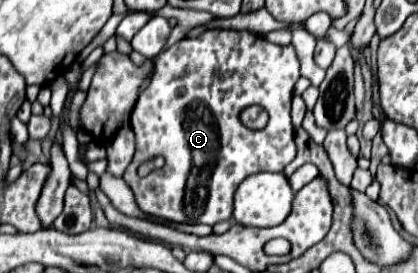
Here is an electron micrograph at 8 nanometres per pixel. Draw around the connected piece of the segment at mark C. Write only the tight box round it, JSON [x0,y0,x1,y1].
[123,29,299,225]

